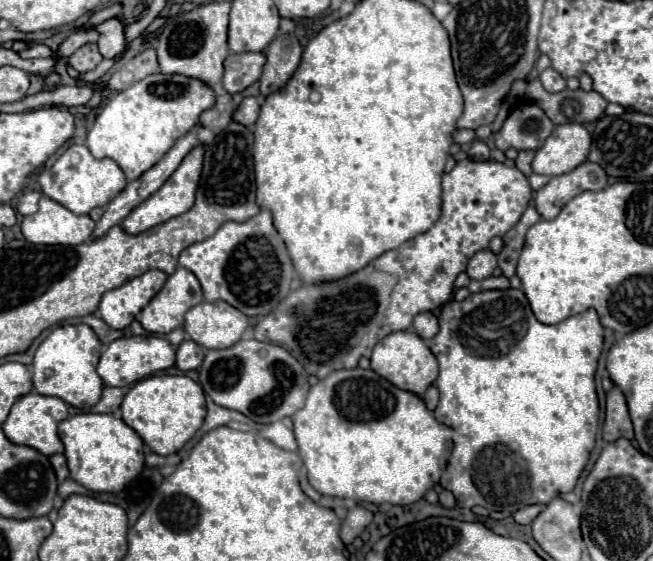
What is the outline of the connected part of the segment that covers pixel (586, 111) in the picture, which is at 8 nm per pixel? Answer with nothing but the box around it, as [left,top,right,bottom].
[526,77,608,125]

